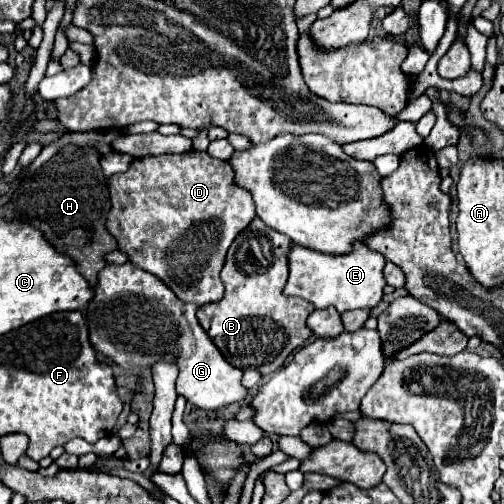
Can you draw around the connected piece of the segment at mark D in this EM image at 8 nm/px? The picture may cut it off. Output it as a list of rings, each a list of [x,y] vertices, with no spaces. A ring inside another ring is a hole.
[[[189,150],[183,154],[163,154],[163,156],[143,156],[143,158],[135,158],[127,172],[121,172],[121,174],[115,174],[109,178],[109,192],[111,192],[111,210],[107,214],[107,230],[111,236],[115,236],[115,240],[119,244],[117,248],[131,260],[133,266],[143,268],[143,270],[151,272],[153,276],[157,276],[159,280],[163,280],[177,294],[177,298],[181,302],[193,302],[193,304],[201,306],[201,304],[223,298],[223,282],[219,278],[219,272],[223,268],[225,254],[227,254],[231,242],[237,238],[237,234],[241,230],[245,230],[251,224],[251,220],[255,218],[255,208],[251,204],[251,196],[247,196],[247,192],[243,192],[243,188],[235,188],[229,162],[223,162],[223,160],[209,156],[205,150],[203,152]]]

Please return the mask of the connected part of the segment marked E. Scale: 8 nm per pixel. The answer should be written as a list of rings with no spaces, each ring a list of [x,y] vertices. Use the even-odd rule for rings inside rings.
[[[355,242],[349,254],[323,254],[299,244],[291,244],[289,254],[289,280],[285,286],[287,296],[299,296],[315,304],[315,308],[335,306],[339,314],[357,308],[375,308],[383,296],[383,266],[385,258],[369,250],[363,242]]]

